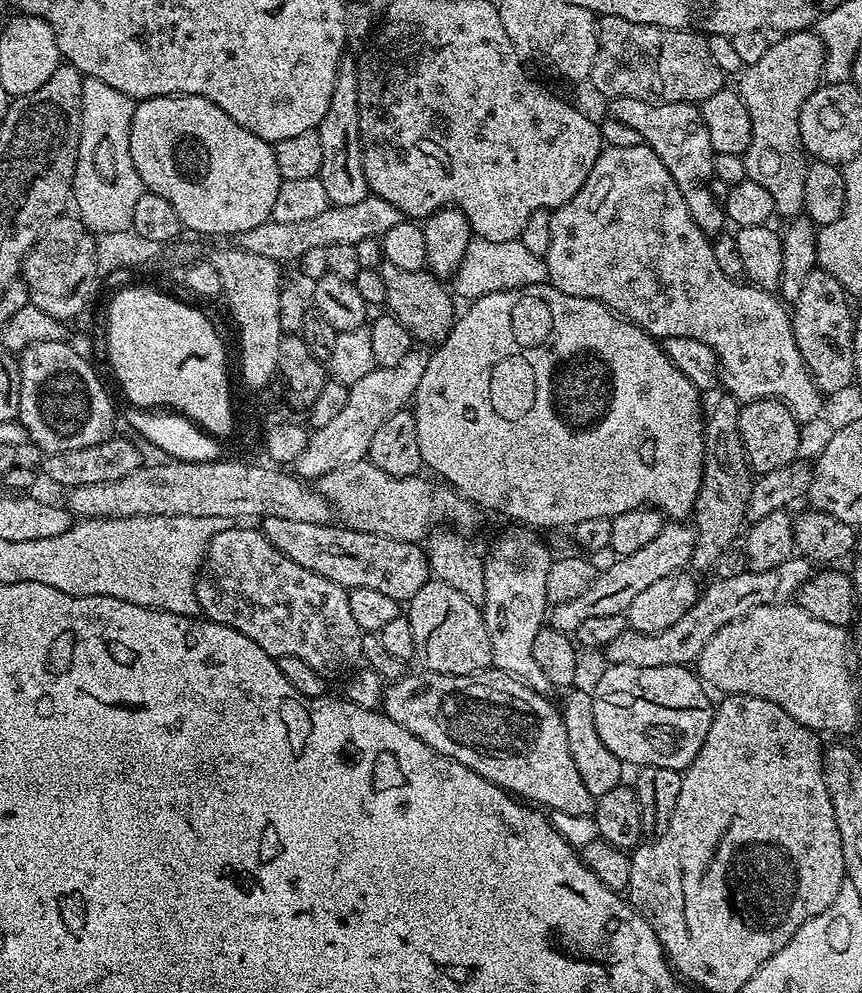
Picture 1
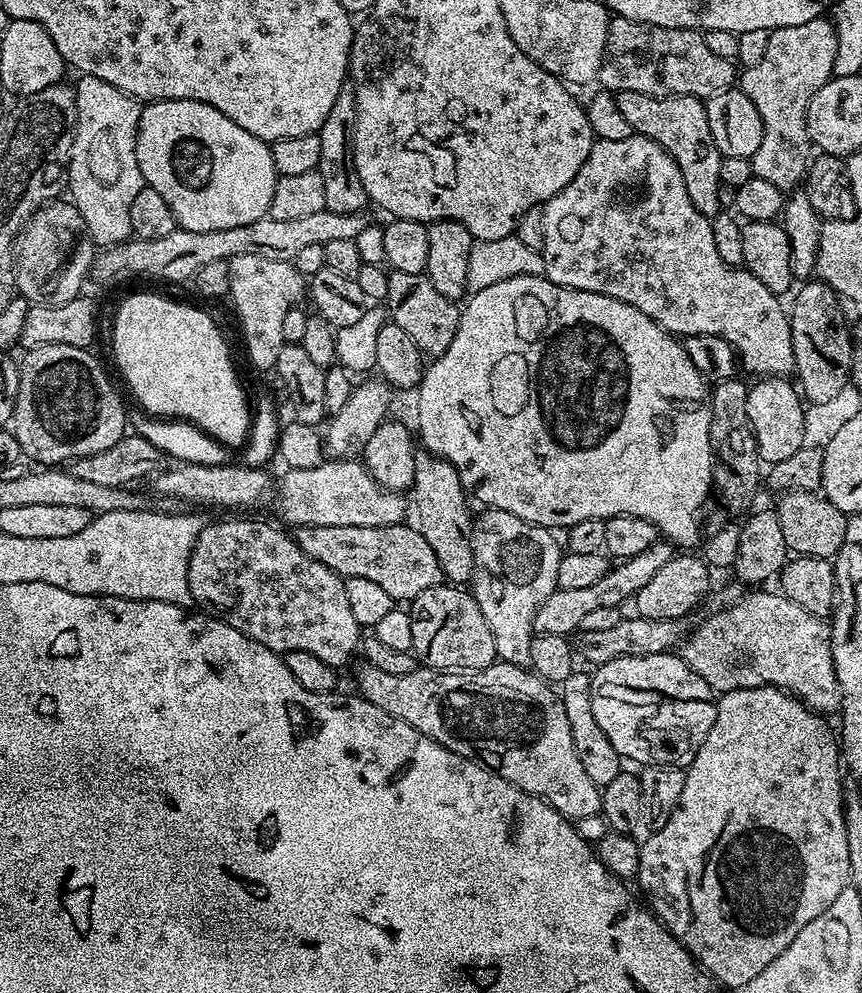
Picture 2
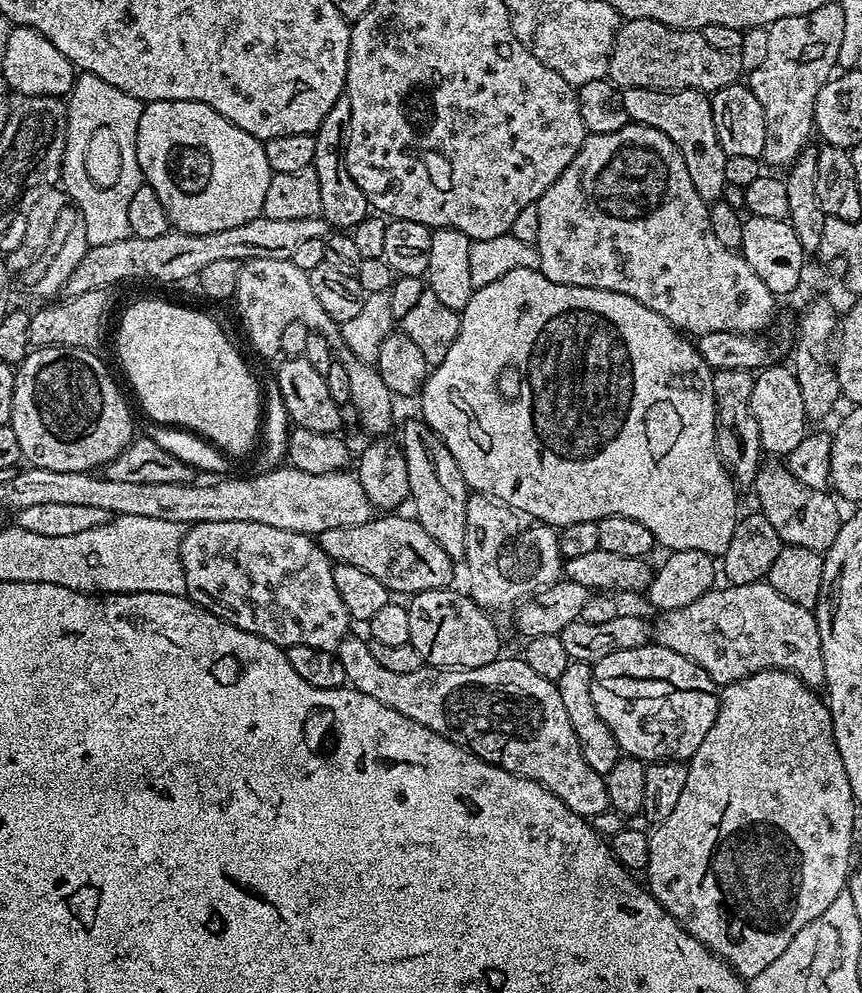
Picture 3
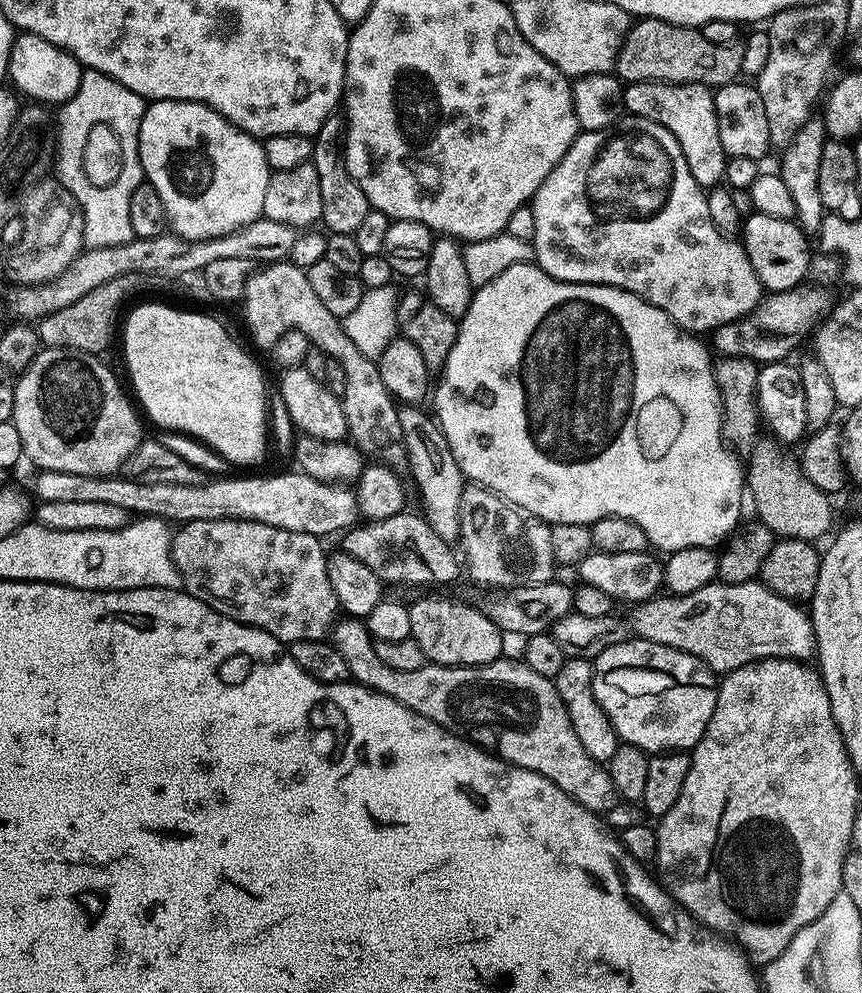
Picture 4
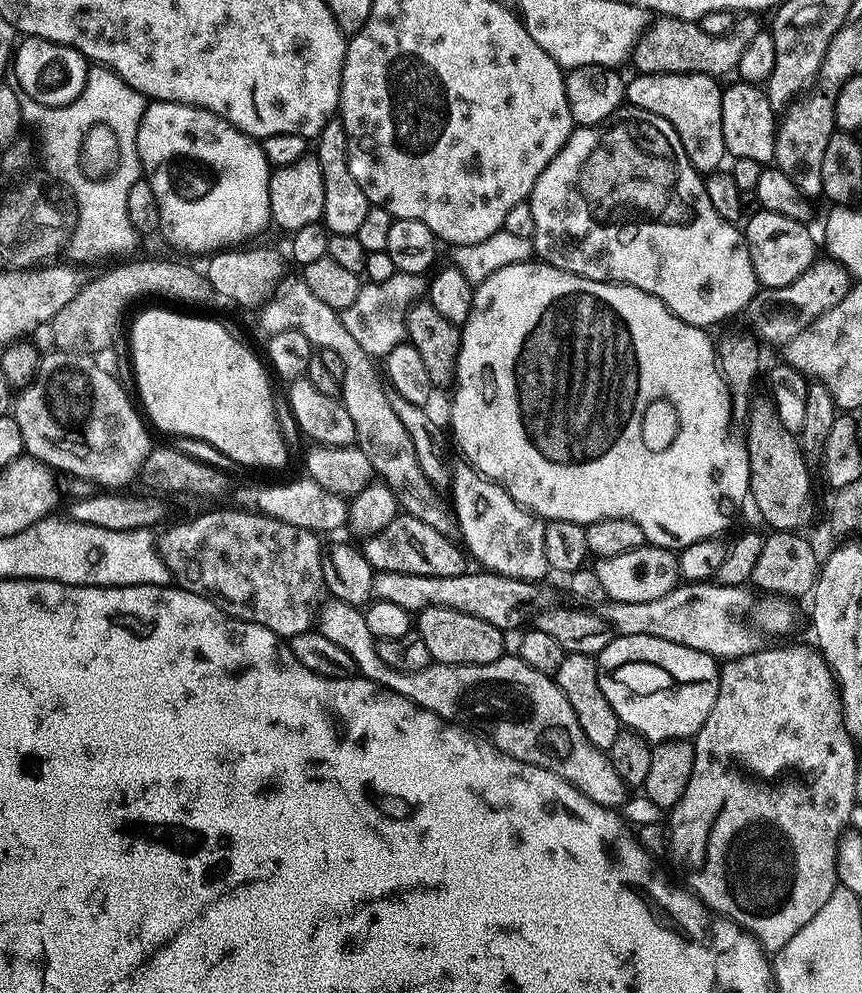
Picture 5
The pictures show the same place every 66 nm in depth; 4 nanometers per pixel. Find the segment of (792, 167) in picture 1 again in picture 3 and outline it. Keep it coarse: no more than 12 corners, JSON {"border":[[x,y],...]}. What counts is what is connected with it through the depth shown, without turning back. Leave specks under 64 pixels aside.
{"border":[[839,2],[767,25],[747,77],[766,114],[769,169],[814,134],[846,34]]}

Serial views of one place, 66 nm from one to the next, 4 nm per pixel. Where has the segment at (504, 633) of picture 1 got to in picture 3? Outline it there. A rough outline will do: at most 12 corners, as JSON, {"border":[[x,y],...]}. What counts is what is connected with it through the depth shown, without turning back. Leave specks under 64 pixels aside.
{"border":[[469,495],[470,595],[508,608],[562,576],[553,525]]}

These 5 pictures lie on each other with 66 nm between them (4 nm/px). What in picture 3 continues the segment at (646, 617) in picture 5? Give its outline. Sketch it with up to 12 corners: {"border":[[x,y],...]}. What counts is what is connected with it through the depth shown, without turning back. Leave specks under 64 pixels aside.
{"border":[[766,582],[659,613],[655,643],[717,686],[824,683],[809,609]]}

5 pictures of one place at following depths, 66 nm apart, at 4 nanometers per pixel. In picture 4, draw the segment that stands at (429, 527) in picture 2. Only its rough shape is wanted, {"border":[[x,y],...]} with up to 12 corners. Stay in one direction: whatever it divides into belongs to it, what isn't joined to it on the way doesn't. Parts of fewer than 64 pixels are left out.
{"border":[[398,407],[402,450],[439,536],[460,540],[466,477],[445,429]]}

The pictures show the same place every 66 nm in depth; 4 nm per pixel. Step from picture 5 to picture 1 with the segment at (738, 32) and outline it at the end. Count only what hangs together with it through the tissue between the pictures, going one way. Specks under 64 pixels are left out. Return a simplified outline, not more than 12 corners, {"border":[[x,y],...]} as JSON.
{"border":[[596,22],[604,98],[696,104],[726,74],[695,30]]}

